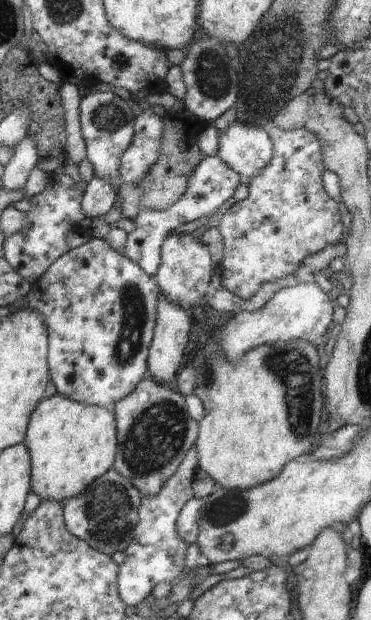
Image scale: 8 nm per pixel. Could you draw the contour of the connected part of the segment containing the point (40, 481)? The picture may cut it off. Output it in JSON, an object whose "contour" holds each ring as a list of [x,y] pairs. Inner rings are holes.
{"contour":[[[61,395],[43,398],[35,407],[28,422],[23,444],[31,459],[30,492],[43,501],[63,503],[78,497],[97,477],[103,476],[114,463],[117,450],[117,427],[112,408],[84,405]]]}

